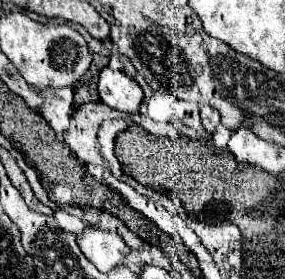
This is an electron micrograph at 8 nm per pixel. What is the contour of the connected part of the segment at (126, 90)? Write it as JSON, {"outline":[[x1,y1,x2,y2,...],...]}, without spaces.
{"outline":[[104,67,98,75,98,95,104,105,124,113,138,113,144,99,144,93,134,79,110,67]]}

